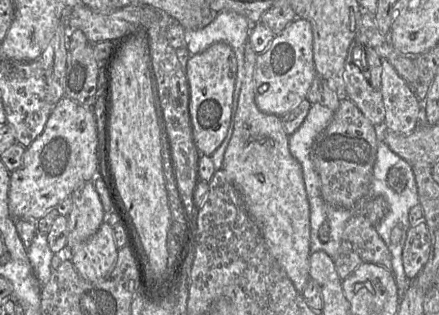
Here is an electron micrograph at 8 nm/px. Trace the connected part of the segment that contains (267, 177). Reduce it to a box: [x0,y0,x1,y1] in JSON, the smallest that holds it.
[222,42,310,293]

